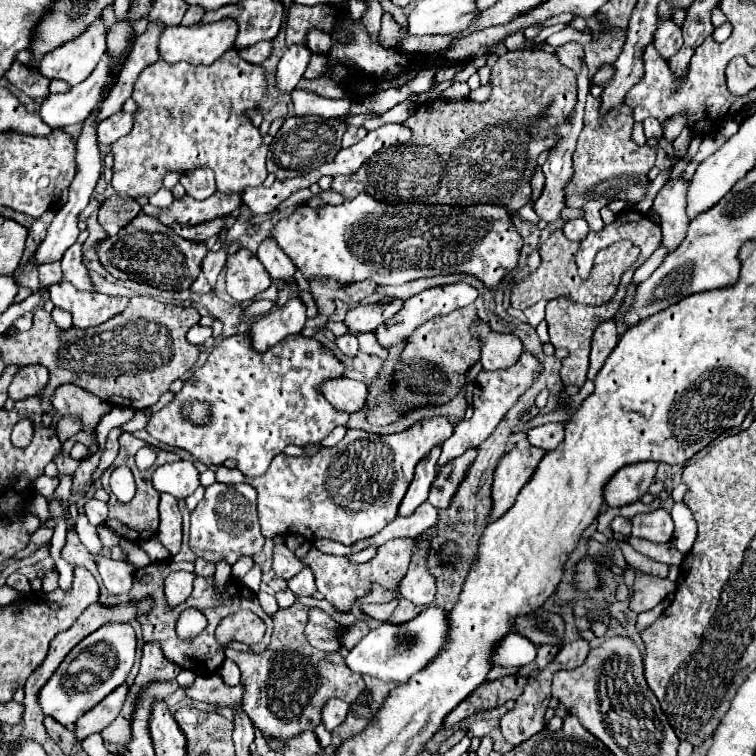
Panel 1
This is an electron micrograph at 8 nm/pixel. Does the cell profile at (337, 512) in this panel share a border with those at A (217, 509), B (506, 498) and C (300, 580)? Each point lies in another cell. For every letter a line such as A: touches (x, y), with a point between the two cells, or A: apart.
A: touches (257, 500)
B: apart
C: apart

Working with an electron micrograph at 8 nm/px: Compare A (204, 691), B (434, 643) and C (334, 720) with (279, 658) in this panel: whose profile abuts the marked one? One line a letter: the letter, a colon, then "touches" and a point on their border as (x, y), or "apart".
A: touches (243, 695)
B: touches (351, 669)
C: touches (331, 699)

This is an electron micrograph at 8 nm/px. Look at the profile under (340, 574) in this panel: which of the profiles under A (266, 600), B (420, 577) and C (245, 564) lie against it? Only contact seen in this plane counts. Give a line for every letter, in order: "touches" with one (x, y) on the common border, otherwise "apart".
A: apart
B: touches (407, 567)
C: apart

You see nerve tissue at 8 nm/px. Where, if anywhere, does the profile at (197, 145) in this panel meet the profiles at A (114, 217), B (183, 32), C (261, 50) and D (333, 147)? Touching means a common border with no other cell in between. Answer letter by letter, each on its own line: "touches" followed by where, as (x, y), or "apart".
A: touches (125, 196)
B: touches (196, 64)
C: touches (246, 60)
D: touches (265, 161)

